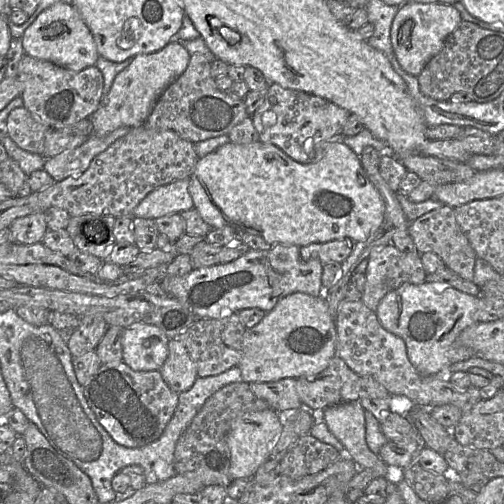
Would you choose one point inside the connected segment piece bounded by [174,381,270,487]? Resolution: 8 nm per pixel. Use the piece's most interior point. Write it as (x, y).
(202, 454)

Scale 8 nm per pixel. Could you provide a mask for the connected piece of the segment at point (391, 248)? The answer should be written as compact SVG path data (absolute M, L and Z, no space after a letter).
M392 243L371 253L365 274L366 283L362 301L369 309L375 312L382 298L390 291L395 290L404 283L422 284L426 282L427 276L419 252L402 252Z

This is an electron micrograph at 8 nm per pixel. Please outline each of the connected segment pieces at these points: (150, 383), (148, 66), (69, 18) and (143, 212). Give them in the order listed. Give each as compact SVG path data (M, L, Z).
M123 361L101 365L83 387L97 421L117 444L127 448L142 447L157 440L179 402L179 393L167 385L159 370L135 371Z
M170 41L161 50L151 54L139 54L115 77L111 89L99 108L89 117L93 125L93 135L105 136L126 126L139 127L150 115L163 91L187 68L190 54L183 43Z
M56 3L45 9L21 38L26 55L72 71L94 66L99 58L92 33L71 3Z
M182 179L152 190L136 206L130 217L157 219L193 209L189 185L189 179Z

